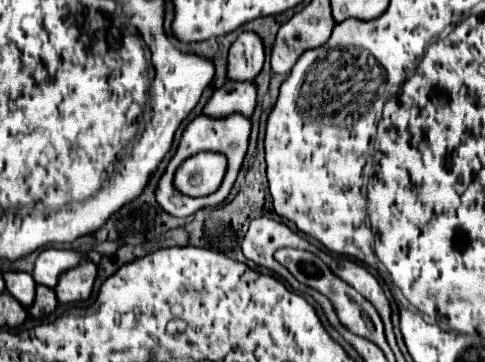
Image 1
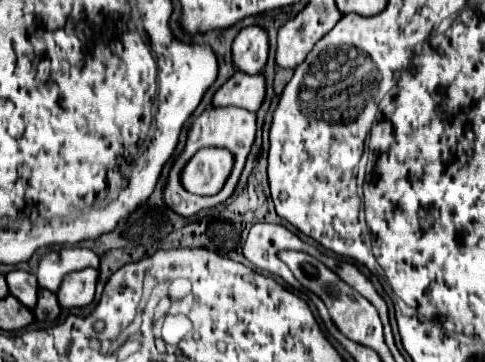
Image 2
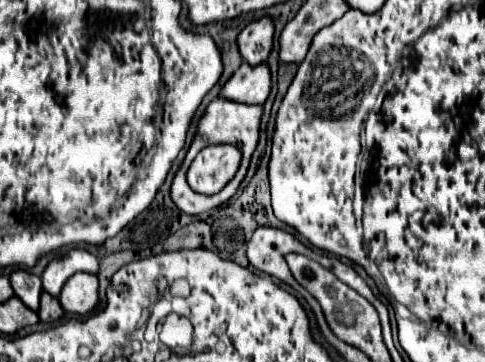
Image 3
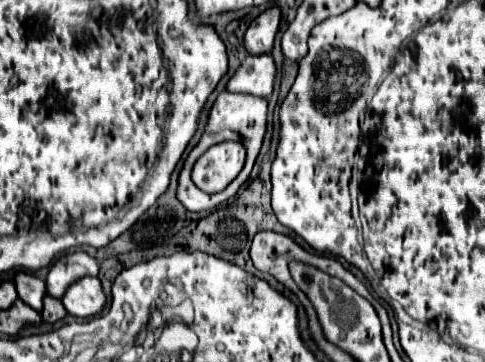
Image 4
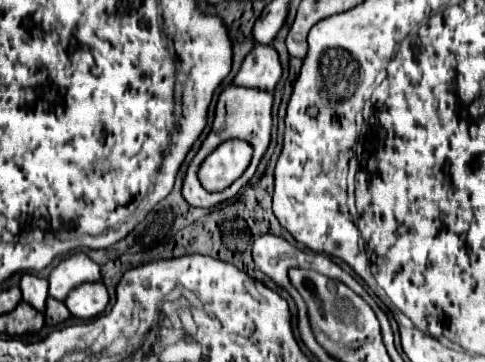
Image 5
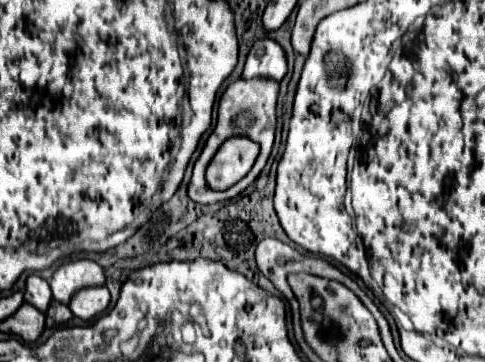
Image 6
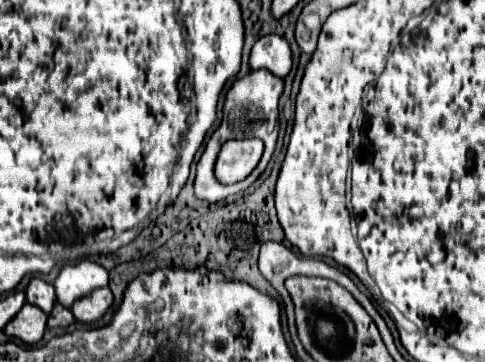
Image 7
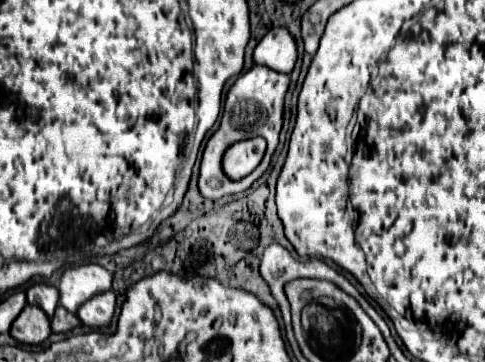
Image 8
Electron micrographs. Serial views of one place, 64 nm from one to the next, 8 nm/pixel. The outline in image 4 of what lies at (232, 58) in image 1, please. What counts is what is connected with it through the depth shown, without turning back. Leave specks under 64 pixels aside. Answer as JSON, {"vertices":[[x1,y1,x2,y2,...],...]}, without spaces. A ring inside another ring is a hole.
{"vertices":[[272,6,264,10,256,20,252,20,250,28,246,30,246,50,250,54,264,54,272,50,274,36,280,26,280,8]]}

